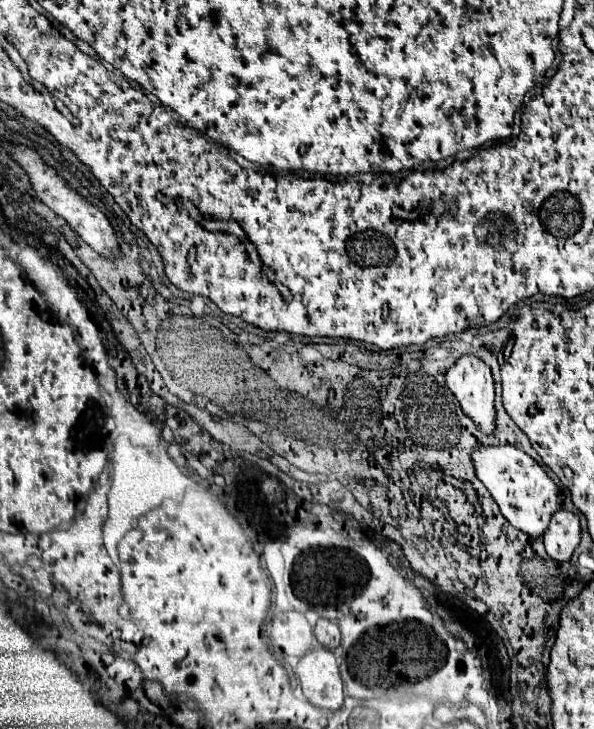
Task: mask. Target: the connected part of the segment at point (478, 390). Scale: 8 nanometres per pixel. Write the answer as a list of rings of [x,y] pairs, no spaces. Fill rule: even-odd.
[[[463,355],[447,371],[447,387],[459,399],[461,409],[483,433],[495,429],[493,375],[491,367],[477,355]]]

